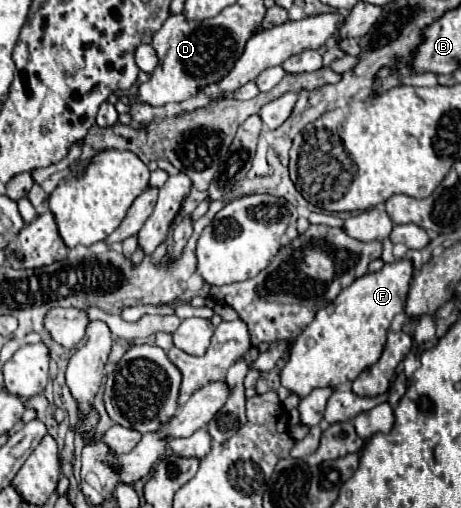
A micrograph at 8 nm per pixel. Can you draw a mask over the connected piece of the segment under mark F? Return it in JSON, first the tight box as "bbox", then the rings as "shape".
{"bbox":[282,258,412,398],"shape":[[[402,258],[384,264],[382,270],[368,272],[354,280],[354,284],[344,288],[334,302],[318,310],[316,318],[306,326],[290,350],[290,358],[282,370],[282,386],[304,398],[314,388],[336,388],[352,382],[362,370],[376,364],[386,344],[390,322],[396,314],[404,312],[412,274],[412,260]]]}

